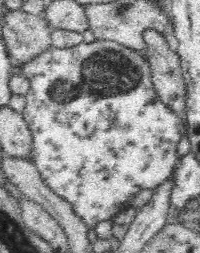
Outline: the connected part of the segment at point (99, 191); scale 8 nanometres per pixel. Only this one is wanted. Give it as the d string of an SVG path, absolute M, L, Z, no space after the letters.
M98 40L92 43L81 41L76 45L58 48L48 46L41 49L40 52L33 53L22 65L22 74L28 79L28 90L24 94L26 105L22 111L22 116L29 128L29 146L26 152L28 158L35 164L40 180L48 190L61 202L68 203L68 208L80 223L88 228L102 222L102 220L111 219L120 211L128 206L128 202L140 192L140 190L157 189L162 183L168 181L173 172L174 162L178 157L176 148L178 142L184 136L184 120L180 113L176 112L171 105L166 104L156 92L153 80L151 79L151 68L144 53L138 48L132 48L131 45L120 44L115 40Z

